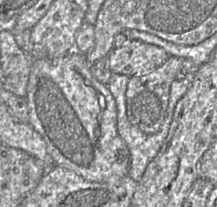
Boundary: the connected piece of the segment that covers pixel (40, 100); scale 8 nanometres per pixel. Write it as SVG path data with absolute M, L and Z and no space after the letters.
M73 50L60 58L34 59L25 98L27 123L43 137L55 164L92 182L118 181L128 175L131 155L117 131L115 99L93 76L84 54Z

